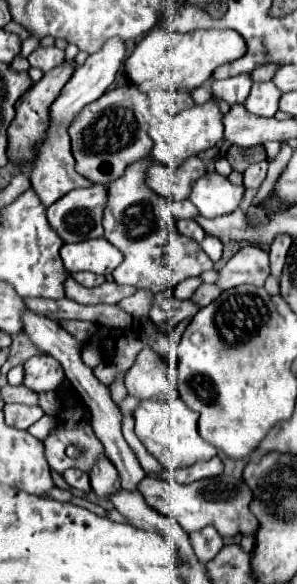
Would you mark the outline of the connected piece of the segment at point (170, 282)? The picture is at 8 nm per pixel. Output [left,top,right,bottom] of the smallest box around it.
[103,157,213,294]

